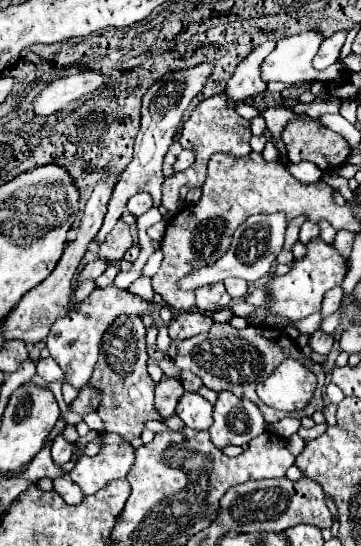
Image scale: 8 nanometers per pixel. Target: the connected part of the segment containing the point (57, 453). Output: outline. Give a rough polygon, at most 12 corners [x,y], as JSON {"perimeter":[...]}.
{"perimeter":[[57,435],[51,445],[55,463],[67,463],[73,455],[73,445]]}

